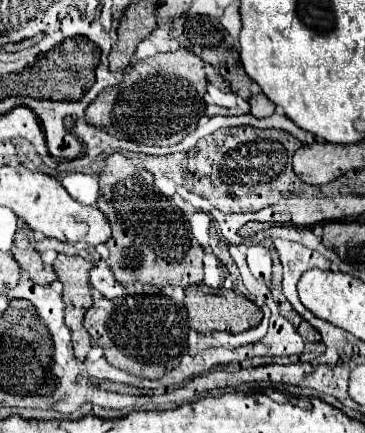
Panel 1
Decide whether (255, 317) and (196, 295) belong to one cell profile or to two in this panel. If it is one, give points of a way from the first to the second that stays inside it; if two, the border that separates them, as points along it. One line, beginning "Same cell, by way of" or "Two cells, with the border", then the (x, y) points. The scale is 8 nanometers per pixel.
Same cell, by way of (225, 313)

